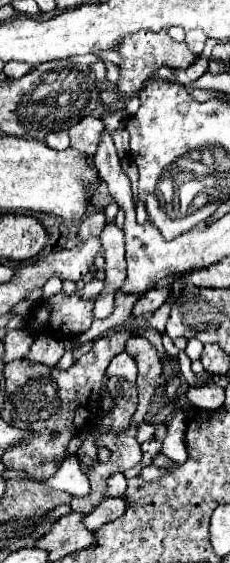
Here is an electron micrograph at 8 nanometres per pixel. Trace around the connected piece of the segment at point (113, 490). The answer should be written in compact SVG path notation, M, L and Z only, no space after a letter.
M116 472L112 474L108 480L106 480L106 490L104 490L104 496L106 498L118 498L126 492L126 478L122 472Z

